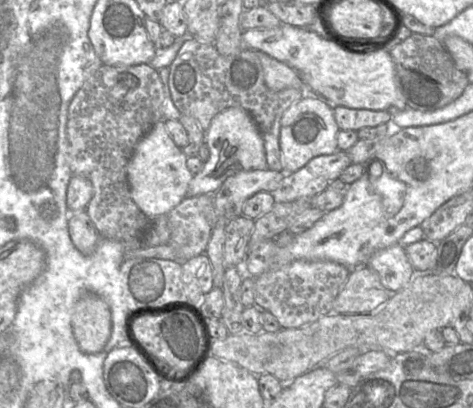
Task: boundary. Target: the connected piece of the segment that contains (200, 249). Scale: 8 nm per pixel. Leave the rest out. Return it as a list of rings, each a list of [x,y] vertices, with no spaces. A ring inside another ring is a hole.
[[[209,194],[192,197],[186,196],[167,214],[170,228],[170,240],[168,244],[173,247],[175,253],[178,255],[178,261],[186,261],[205,253],[213,227],[204,215],[204,208],[211,202],[213,202],[213,195]]]

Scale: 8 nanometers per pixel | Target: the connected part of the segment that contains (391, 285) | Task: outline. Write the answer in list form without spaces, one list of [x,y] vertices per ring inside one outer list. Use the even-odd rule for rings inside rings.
[[[400,243],[376,251],[367,266],[377,272],[382,285],[390,292],[402,290],[414,278],[414,268]]]

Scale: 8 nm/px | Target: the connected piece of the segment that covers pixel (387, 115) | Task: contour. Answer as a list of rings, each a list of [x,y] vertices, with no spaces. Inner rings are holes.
[[[336,106],[333,111],[340,130],[358,131],[365,127],[376,127],[389,123],[392,119],[392,114],[388,111],[353,109],[343,106]]]

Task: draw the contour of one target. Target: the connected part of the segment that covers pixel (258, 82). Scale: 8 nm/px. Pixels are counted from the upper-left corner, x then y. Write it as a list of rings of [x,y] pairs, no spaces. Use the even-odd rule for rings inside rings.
[[[191,38],[184,42],[170,65],[169,88],[173,103],[180,113],[195,118],[204,131],[224,109],[236,106],[245,109],[263,137],[268,168],[279,172],[283,170],[279,143],[281,118],[288,107],[305,95],[305,91],[296,88],[278,92],[270,90],[265,84],[257,51],[243,49],[236,55],[223,56],[214,44]]]

